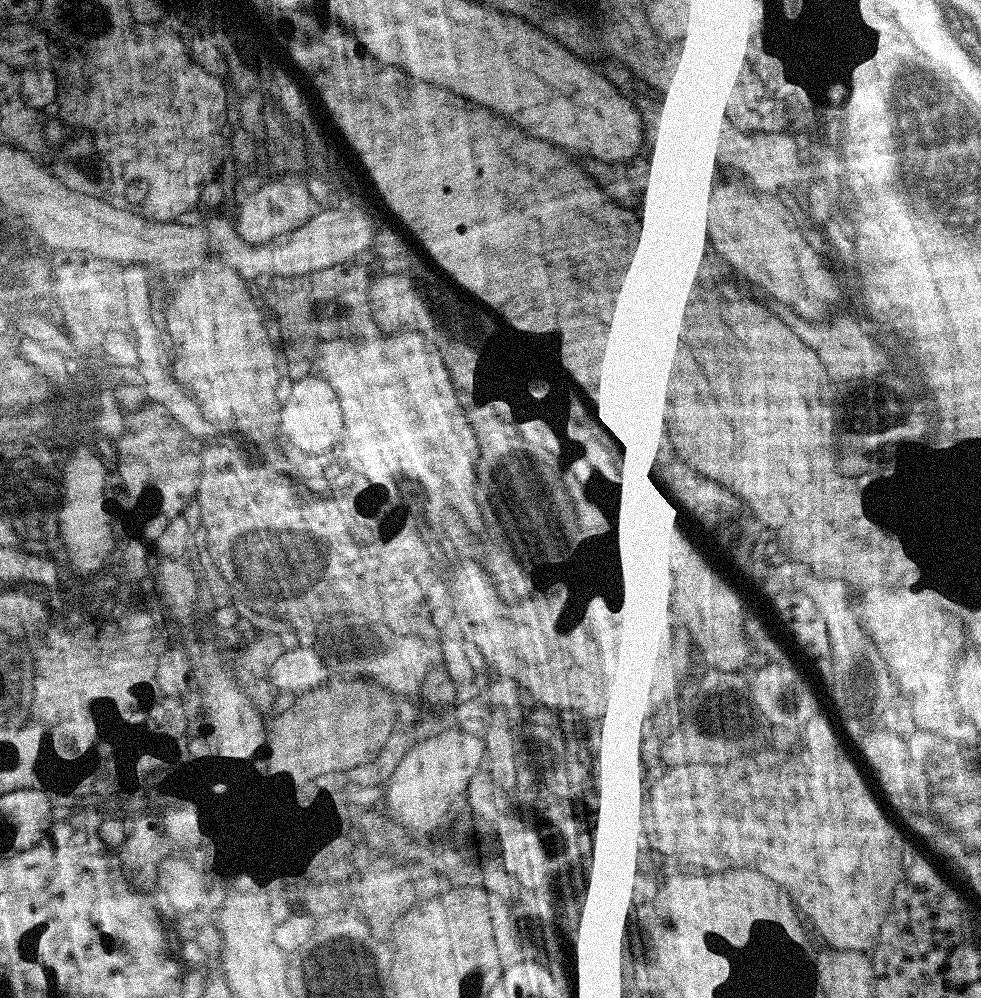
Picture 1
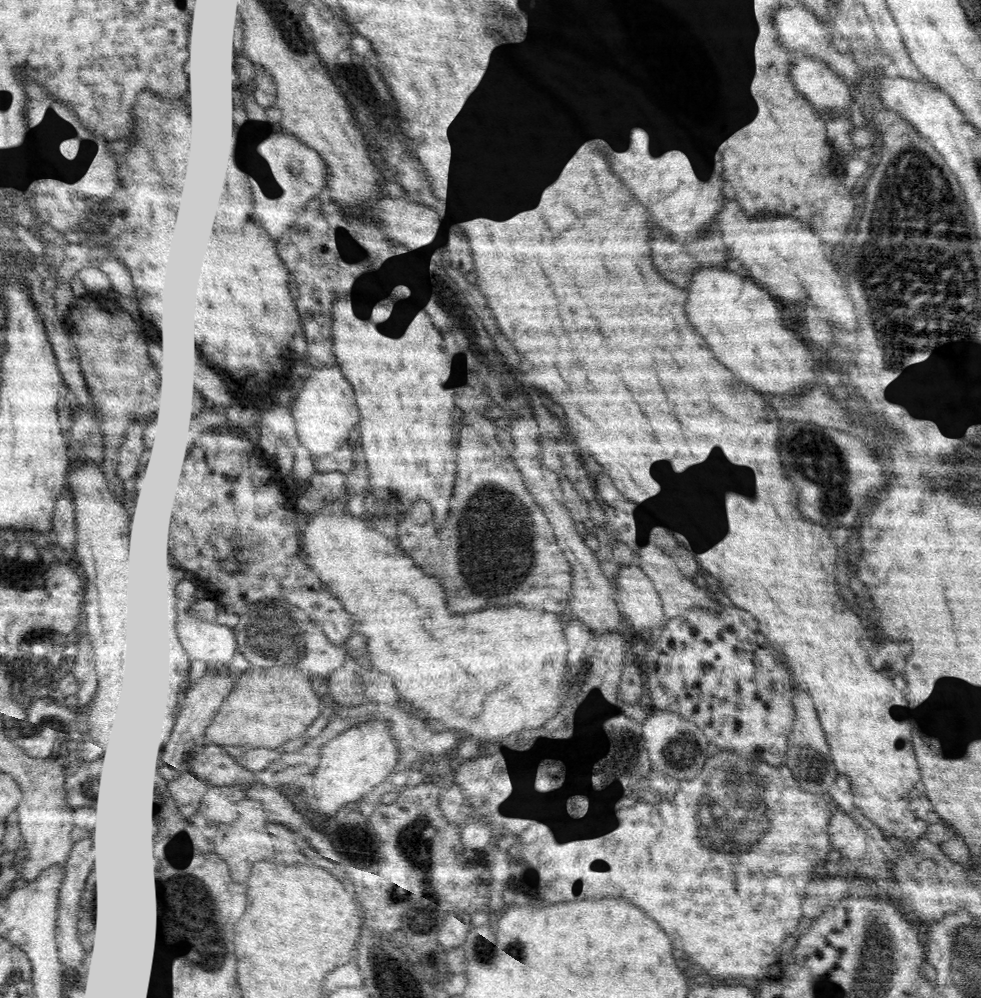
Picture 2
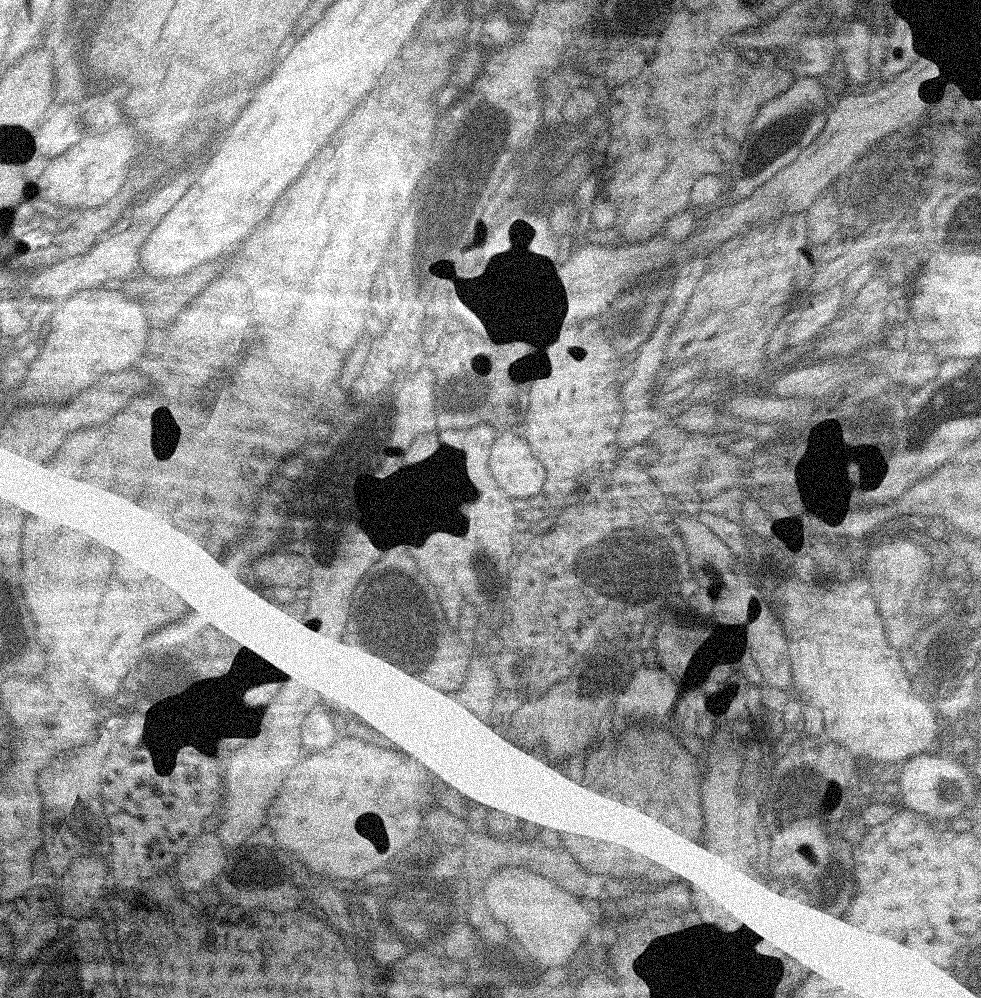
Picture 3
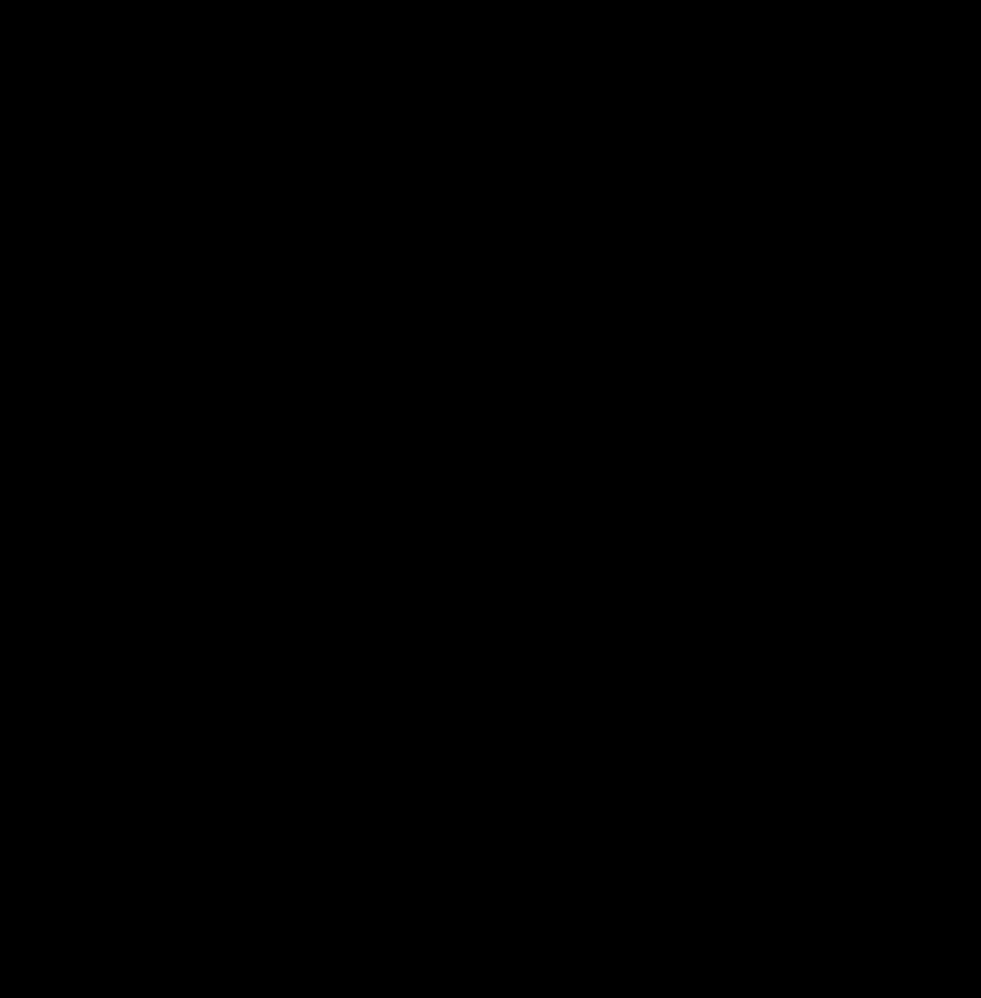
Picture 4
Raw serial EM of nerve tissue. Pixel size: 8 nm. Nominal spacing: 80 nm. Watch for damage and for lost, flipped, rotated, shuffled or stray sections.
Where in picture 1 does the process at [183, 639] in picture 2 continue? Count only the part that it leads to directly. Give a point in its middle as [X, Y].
[300, 670]

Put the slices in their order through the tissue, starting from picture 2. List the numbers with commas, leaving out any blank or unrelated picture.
2, 1, 3

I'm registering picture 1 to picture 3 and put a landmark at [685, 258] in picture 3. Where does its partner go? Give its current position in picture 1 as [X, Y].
[137, 251]

